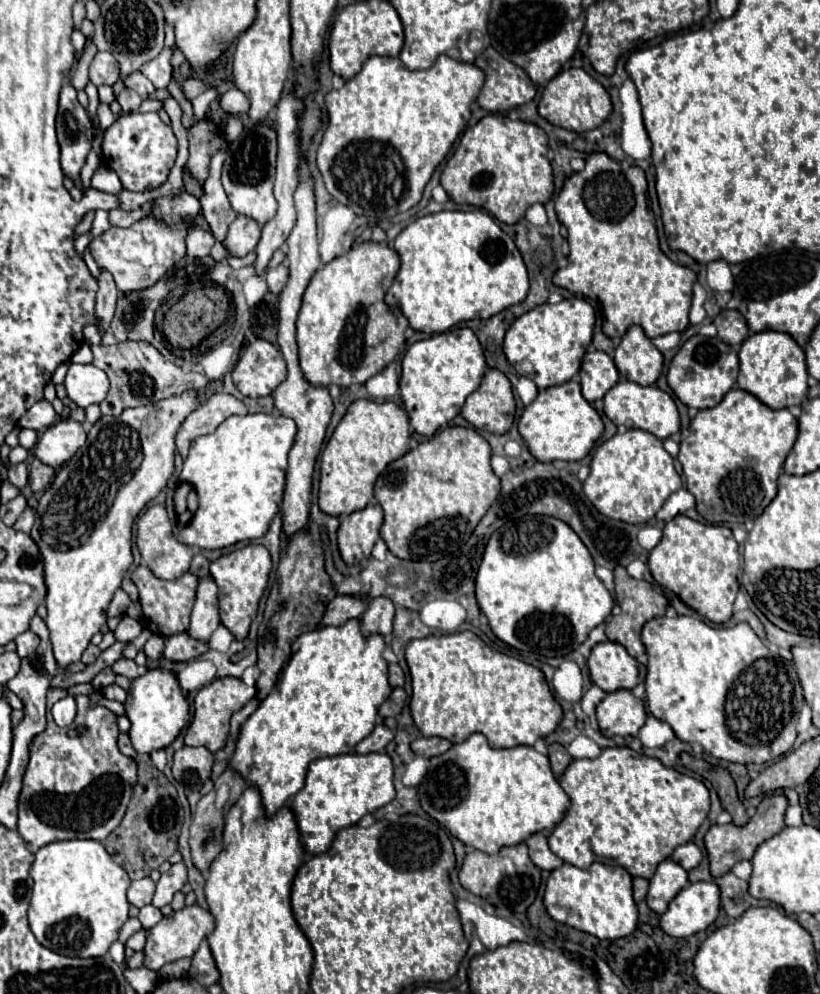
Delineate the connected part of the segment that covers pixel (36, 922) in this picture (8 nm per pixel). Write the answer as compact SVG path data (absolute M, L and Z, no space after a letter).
M73 839L73 841L57 841L41 847L35 853L35 863L31 867L31 877L35 881L33 885L33 897L29 903L29 927L35 935L35 939L65 957L103 957L111 943L117 941L121 925L129 917L129 901L125 897L129 889L129 875L123 867L119 867L111 855L105 851L105 847L99 841L93 839Z

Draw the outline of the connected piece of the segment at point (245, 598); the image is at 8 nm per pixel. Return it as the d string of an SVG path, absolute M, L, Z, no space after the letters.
M245 545L227 555L221 555L217 561L211 563L211 575L219 587L221 623L233 633L237 641L243 641L249 633L249 625L265 593L269 573L271 573L271 555L263 545Z

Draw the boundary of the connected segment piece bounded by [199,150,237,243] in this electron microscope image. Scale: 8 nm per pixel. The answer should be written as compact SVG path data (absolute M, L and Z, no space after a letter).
M221 150L211 159L211 173L203 185L203 197L199 199L201 213L203 213L205 221L209 223L209 229L215 235L215 239L221 243L227 235L229 225L237 217L237 213L231 209L231 203L221 185L223 162L225 162L226 156L227 151Z

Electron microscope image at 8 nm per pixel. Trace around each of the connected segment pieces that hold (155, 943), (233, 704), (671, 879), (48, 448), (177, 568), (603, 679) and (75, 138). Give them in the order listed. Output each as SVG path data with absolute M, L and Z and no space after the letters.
M195 905L183 907L175 913L171 913L169 917L163 917L153 929L151 935L147 937L147 945L145 945L145 967L159 971L165 963L183 959L183 957L193 957L193 953L199 949L199 943L215 929L215 919L209 913L209 909Z
M223 677L223 679L215 679L213 683L205 685L195 697L195 715L193 715L193 721L185 733L185 743L191 747L203 745L213 753L223 749L227 735L229 735L231 715L235 711L239 711L243 705L247 705L249 699L253 699L253 695L255 695L255 687L247 687L237 677Z
M665 859L661 861L661 865L657 867L655 875L649 881L647 905L661 915L665 913L669 901L687 885L689 885L687 871L681 865L677 865L673 859Z
M61 419L53 423L43 437L35 445L35 457L39 457L45 465L51 465L59 469L63 463L67 463L75 451L85 443L85 429L83 423L75 419Z
M151 505L137 523L137 547L141 551L143 563L153 571L155 577L159 579L177 579L183 573L189 571L191 559L193 559L193 549L185 543L179 543L173 535L171 521L167 517L167 511L163 505Z
M605 641L595 645L587 659L587 665L593 683L607 693L633 689L639 683L637 661L619 643Z
M63 85L57 113L57 139L61 147L61 169L71 181L79 179L79 171L85 165L91 151L91 119L77 101L73 85Z

